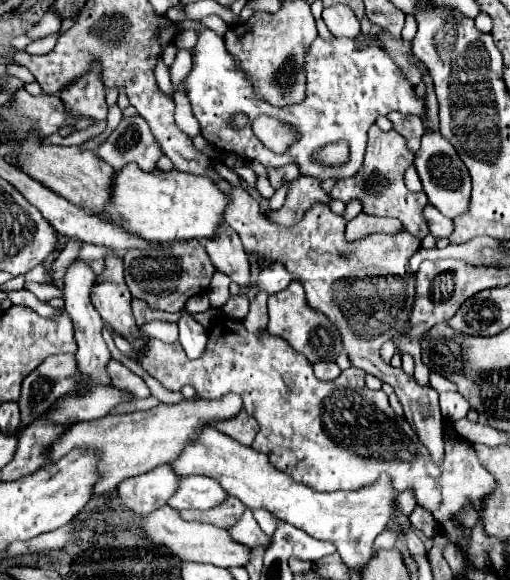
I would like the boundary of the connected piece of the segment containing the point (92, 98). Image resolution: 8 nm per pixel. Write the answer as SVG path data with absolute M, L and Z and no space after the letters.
M93 60L89 70L59 90L59 98L67 102L67 108L75 116L89 116L95 120L107 118L105 84L101 78L101 64Z

